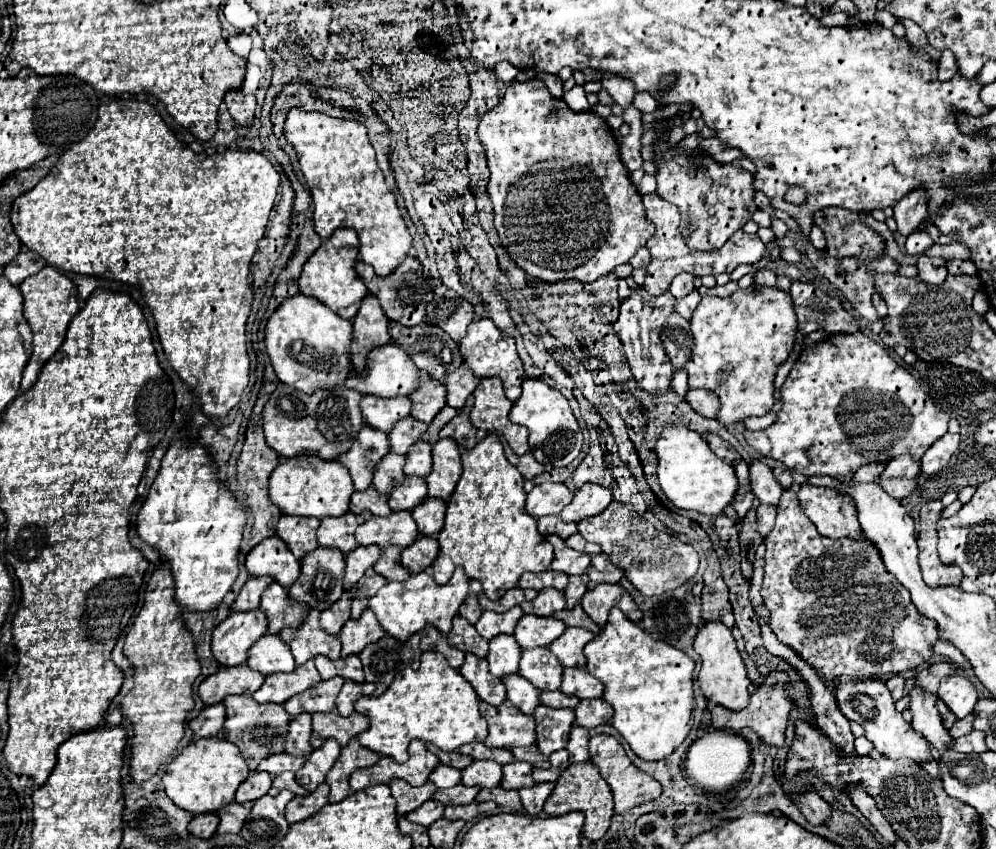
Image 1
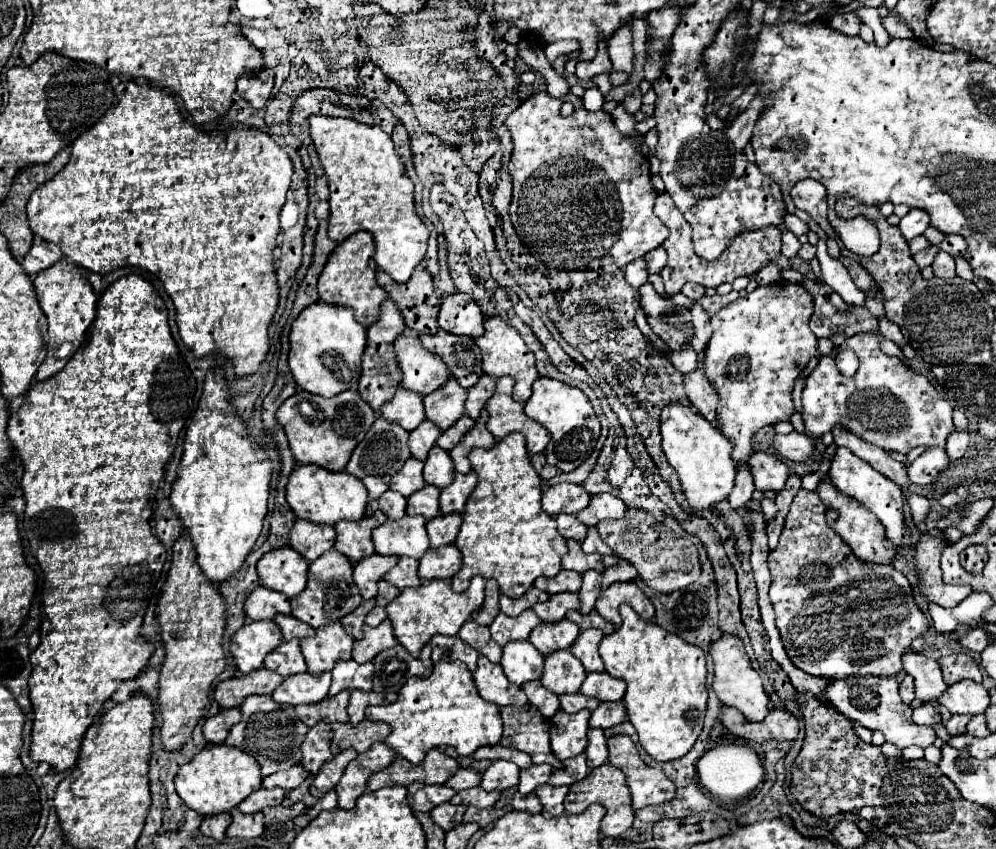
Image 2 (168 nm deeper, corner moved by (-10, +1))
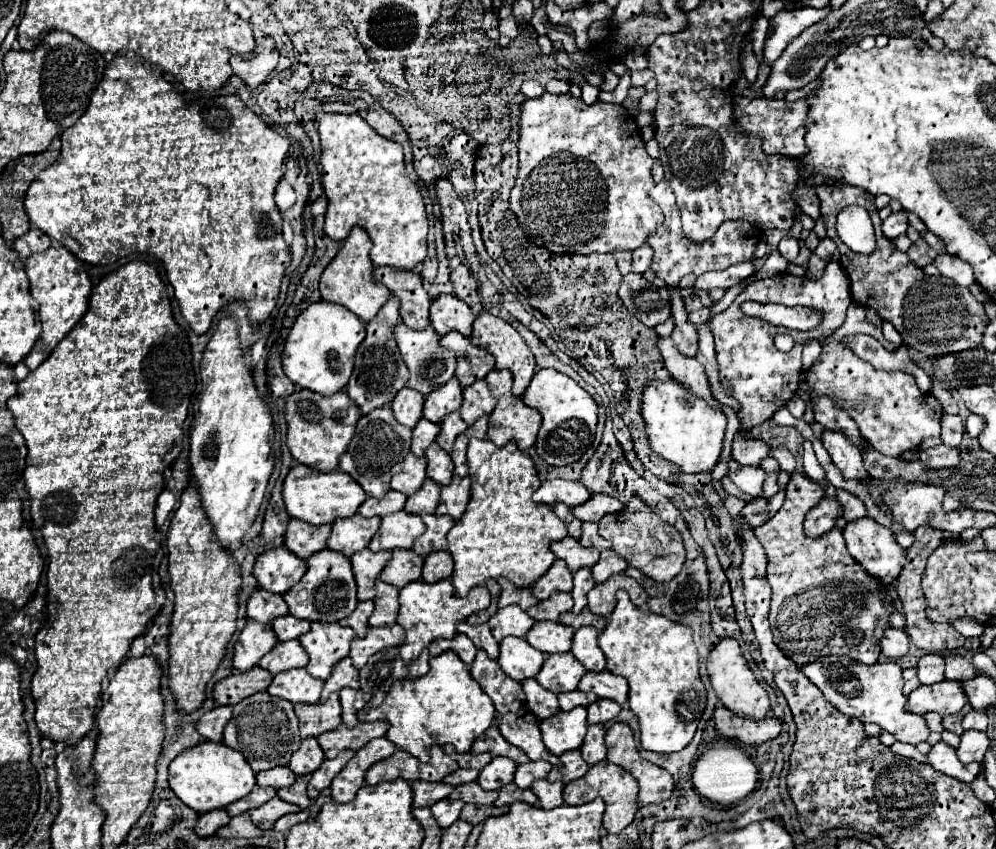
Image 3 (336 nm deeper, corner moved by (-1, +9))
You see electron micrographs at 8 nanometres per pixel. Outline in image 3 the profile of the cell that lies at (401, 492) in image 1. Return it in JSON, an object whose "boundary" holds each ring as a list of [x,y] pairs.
{"boundary":[[[427,479],[423,483],[423,487],[411,495],[405,503],[405,511],[407,513],[415,513],[415,515],[423,515],[423,513],[435,513],[437,505],[439,505],[439,493],[441,493],[441,485],[437,485],[435,481]]]}

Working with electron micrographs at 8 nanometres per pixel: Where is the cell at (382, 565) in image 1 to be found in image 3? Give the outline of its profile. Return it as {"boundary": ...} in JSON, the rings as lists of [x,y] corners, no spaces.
{"boundary":[[[395,549],[393,559],[383,569],[379,579],[383,583],[389,583],[389,585],[395,585],[397,589],[401,589],[403,585],[407,585],[411,581],[419,581],[421,569],[423,569],[423,557],[419,557],[411,549]]]}

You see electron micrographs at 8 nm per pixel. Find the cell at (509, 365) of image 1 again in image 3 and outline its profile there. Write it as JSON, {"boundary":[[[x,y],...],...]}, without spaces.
{"boundary":[[[483,311],[475,323],[473,323],[473,335],[471,335],[471,343],[477,345],[477,347],[483,347],[487,349],[491,355],[495,355],[497,363],[495,367],[497,369],[509,369],[513,373],[513,395],[523,395],[527,385],[531,383],[533,375],[535,375],[535,369],[537,369],[537,363],[535,363],[535,357],[531,353],[531,349],[527,347],[525,339],[507,323],[503,321],[501,317],[495,317],[487,311]]]}

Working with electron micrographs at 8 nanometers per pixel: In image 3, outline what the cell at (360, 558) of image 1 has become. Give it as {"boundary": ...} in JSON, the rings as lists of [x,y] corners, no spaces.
{"boundary":[[[363,549],[351,557],[359,601],[367,601],[375,597],[375,581],[389,563],[389,559],[391,559],[391,551],[373,553],[371,549]]]}

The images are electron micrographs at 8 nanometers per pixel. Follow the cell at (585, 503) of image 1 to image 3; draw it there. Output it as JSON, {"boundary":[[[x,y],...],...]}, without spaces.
{"boundary":[[[593,495],[587,503],[577,505],[573,509],[573,515],[579,521],[593,521],[593,523],[597,523],[597,521],[603,519],[603,515],[619,513],[619,511],[623,511],[623,507],[625,505],[621,501],[617,501],[615,497],[611,497],[611,495]]]}

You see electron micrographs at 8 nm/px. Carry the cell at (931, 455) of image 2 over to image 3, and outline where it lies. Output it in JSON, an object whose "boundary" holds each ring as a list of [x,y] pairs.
{"boundary":[[[937,445],[933,449],[919,451],[919,459],[931,469],[943,467],[959,467],[961,465],[961,449],[949,449],[947,445]]]}

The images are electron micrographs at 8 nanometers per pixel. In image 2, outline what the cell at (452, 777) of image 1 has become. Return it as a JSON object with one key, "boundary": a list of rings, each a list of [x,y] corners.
{"boundary":[[[460,767],[448,781],[446,781],[448,787],[452,787],[454,791],[462,791],[462,789],[470,789],[470,787],[476,787],[480,785],[480,773],[476,769],[470,769],[470,767]]]}

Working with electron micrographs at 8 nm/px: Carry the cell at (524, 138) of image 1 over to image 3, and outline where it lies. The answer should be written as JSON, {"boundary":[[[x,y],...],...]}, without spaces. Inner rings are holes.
{"boundary":[[[545,91],[541,97],[537,97],[537,99],[527,99],[527,101],[521,105],[521,133],[519,133],[519,143],[517,143],[517,147],[519,147],[519,175],[517,175],[515,187],[511,189],[511,211],[515,213],[515,217],[519,219],[519,223],[523,225],[523,229],[513,229],[515,235],[517,235],[517,239],[519,239],[521,243],[525,243],[525,245],[537,245],[537,249],[547,249],[547,251],[551,251],[551,253],[579,253],[579,255],[591,255],[591,253],[611,253],[611,251],[615,251],[615,249],[629,249],[629,251],[633,251],[633,249],[637,249],[639,245],[643,245],[645,239],[647,239],[647,235],[649,235],[651,231],[655,231],[655,229],[663,223],[663,213],[661,213],[661,209],[659,209],[659,207],[651,201],[651,197],[649,197],[649,189],[655,185],[655,183],[653,183],[653,177],[651,177],[651,169],[653,169],[653,163],[655,163],[655,161],[647,155],[645,143],[643,143],[643,139],[641,139],[641,135],[639,135],[639,127],[637,127],[633,115],[629,113],[629,109],[625,109],[623,105],[601,103],[601,101],[593,103],[593,105],[585,105],[585,103],[581,103],[581,99],[575,99],[570,92],[556,95]],[[531,211],[539,211],[541,217],[543,217],[543,219],[535,219],[535,225],[531,225],[531,219],[529,219],[529,217],[531,217]]]}

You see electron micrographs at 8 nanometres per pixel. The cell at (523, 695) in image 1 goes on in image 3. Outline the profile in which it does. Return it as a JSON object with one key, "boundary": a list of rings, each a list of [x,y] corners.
{"boundary":[[[535,679],[523,681],[523,691],[527,695],[527,707],[537,717],[537,721],[545,721],[545,717],[553,717],[553,713],[561,711],[557,695],[543,689]]]}

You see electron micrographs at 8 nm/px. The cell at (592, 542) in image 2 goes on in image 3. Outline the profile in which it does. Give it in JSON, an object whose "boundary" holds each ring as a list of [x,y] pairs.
{"boundary":[[[583,523],[583,535],[581,535],[579,543],[581,543],[583,547],[595,547],[595,549],[599,549],[599,551],[611,547],[611,543],[599,535],[597,523]]]}

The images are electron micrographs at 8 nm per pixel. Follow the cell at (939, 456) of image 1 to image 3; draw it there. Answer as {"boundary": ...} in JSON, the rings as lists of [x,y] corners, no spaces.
{"boundary":[[[943,415],[941,417],[941,439],[945,445],[949,447],[957,447],[963,439],[965,427],[963,427],[963,419],[959,415]]]}

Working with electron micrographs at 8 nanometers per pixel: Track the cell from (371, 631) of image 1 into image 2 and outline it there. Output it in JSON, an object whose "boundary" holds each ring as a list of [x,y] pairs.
{"boundary":[[[382,621],[378,627],[368,627],[364,625],[364,637],[354,641],[354,649],[352,649],[352,659],[356,663],[368,663],[372,661],[380,651],[394,647],[396,645],[396,637],[392,633],[392,625],[390,621]]]}

